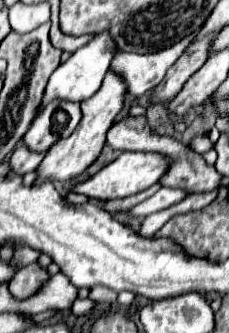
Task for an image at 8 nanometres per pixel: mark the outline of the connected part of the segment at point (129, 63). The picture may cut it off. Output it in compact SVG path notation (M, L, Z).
M198 30L192 32L190 36L182 38L174 46L168 46L168 50L160 50L160 52L152 52L152 54L144 54L144 56L118 54L112 60L112 70L118 72L126 80L130 94L142 96L144 92L156 88L162 82L168 68L178 60L178 56L184 52L184 48L192 42L192 38L196 34L198 34Z

